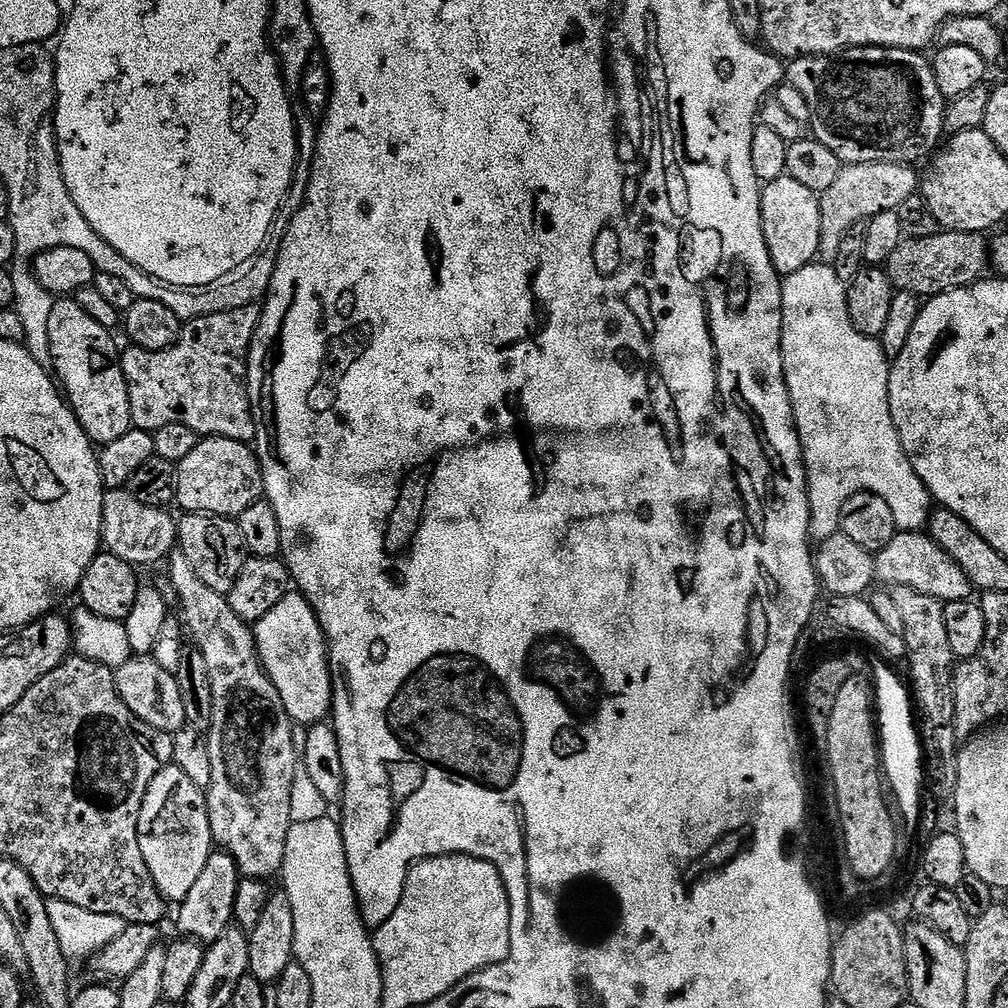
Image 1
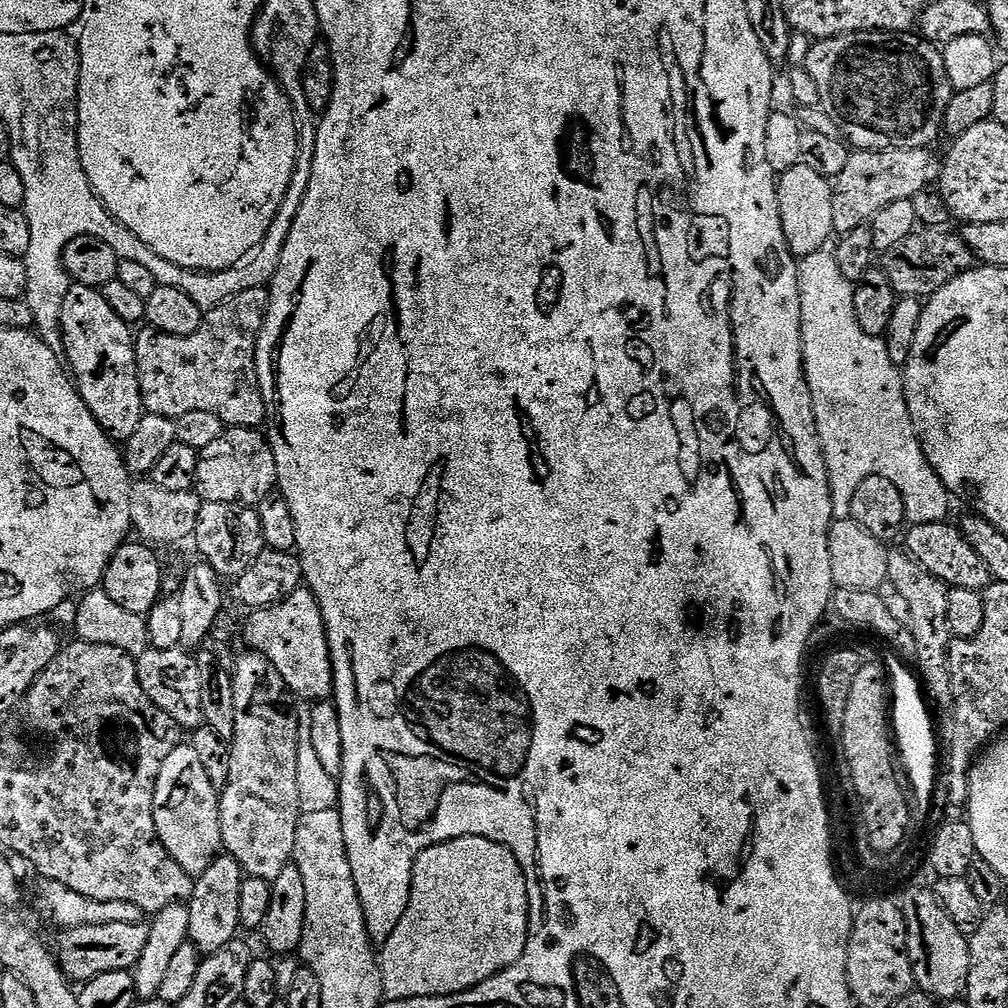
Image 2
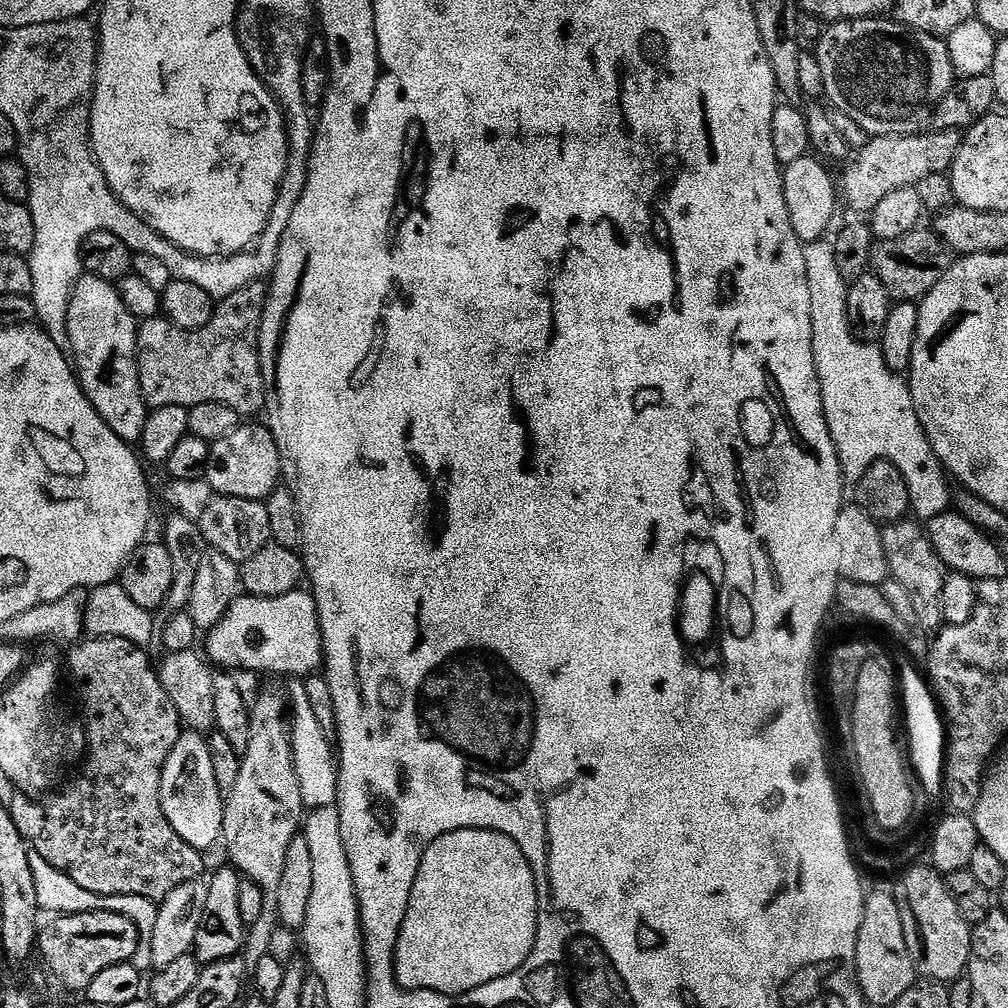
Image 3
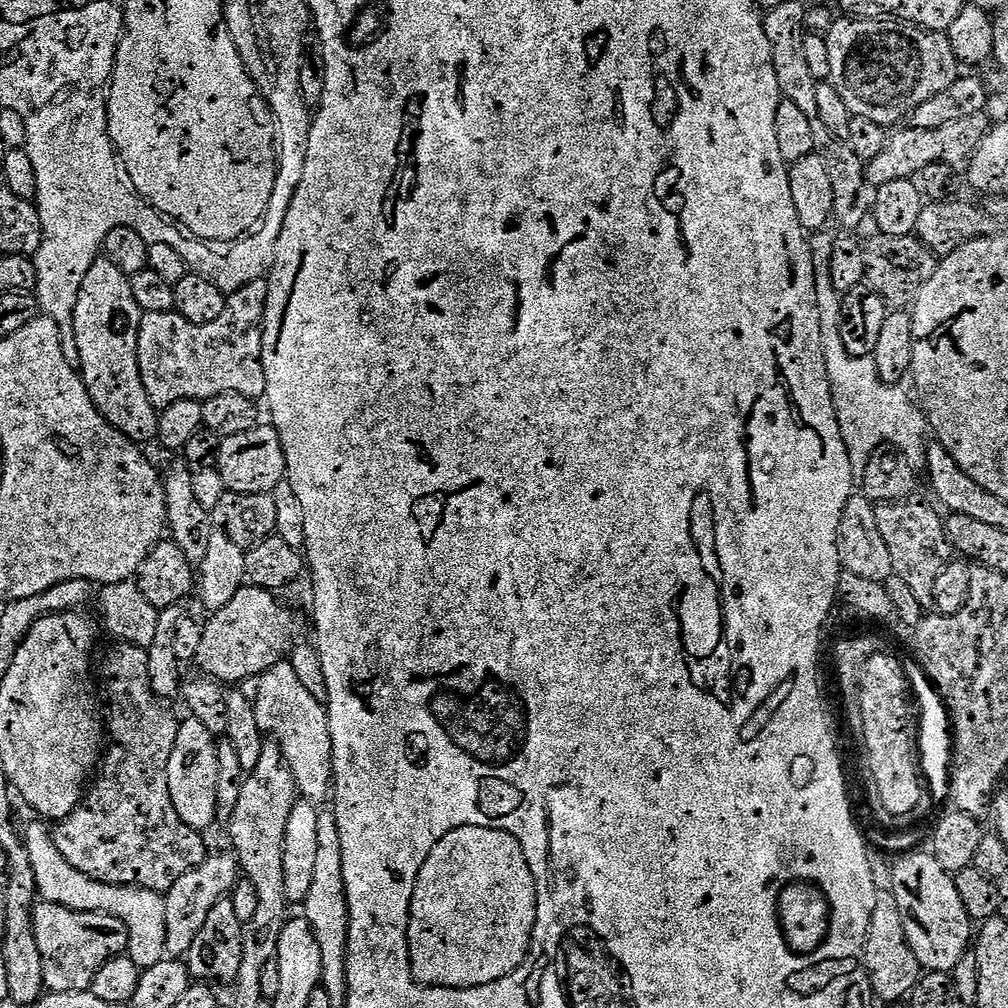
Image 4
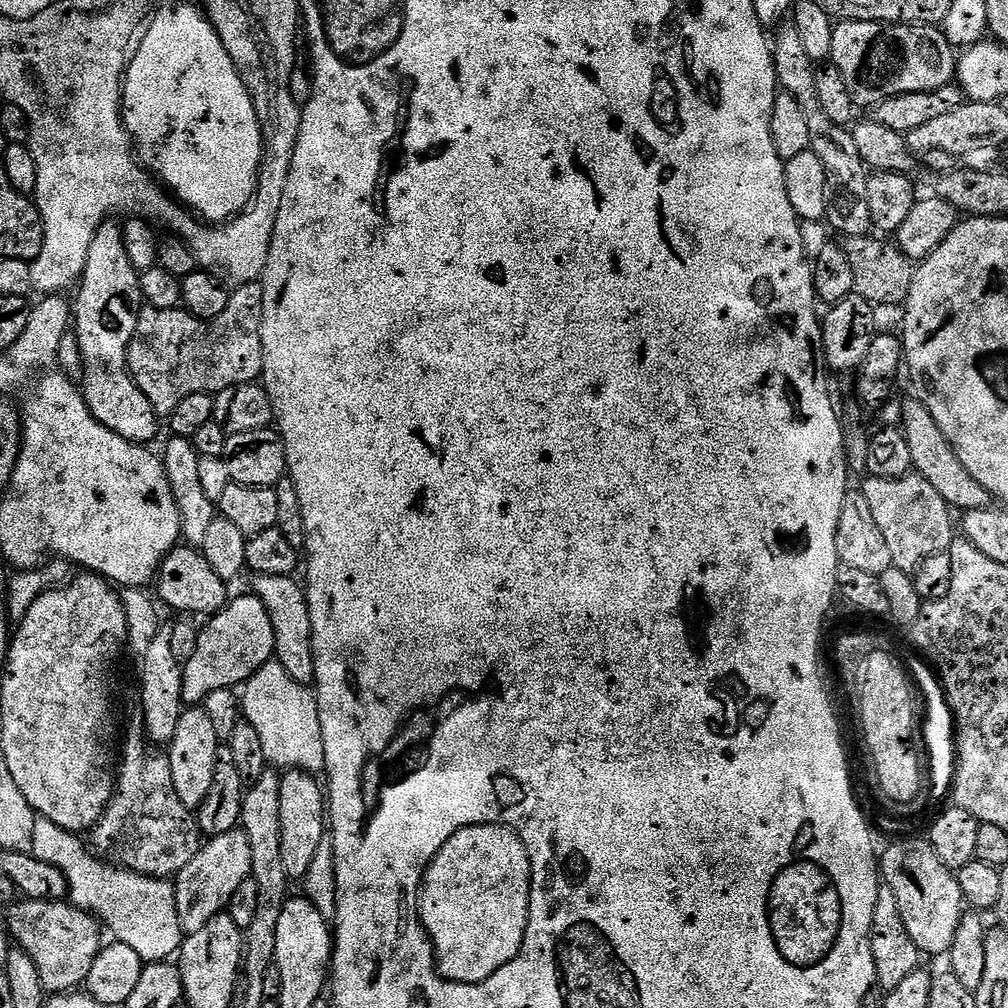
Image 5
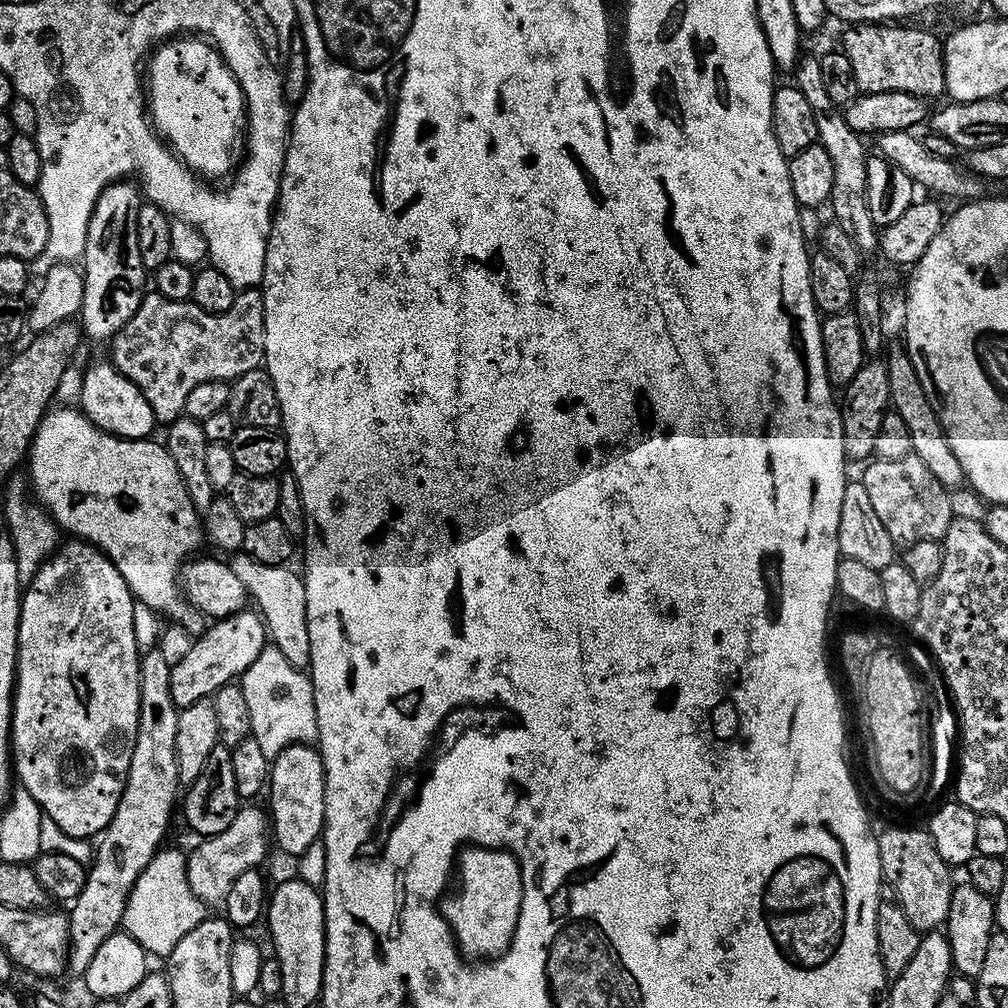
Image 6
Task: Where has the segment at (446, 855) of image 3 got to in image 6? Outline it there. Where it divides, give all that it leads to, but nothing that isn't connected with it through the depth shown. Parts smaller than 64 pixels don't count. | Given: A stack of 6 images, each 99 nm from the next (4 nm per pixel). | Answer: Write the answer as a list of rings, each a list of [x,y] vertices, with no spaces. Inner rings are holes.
[[[469,846],[461,851],[458,857],[458,884],[460,889],[456,893],[445,895],[442,900],[444,921],[452,927],[456,936],[456,943],[460,951],[469,961],[487,962],[508,951],[512,938],[516,933],[518,918],[522,910],[522,870],[520,864],[511,852],[502,848],[478,848]]]

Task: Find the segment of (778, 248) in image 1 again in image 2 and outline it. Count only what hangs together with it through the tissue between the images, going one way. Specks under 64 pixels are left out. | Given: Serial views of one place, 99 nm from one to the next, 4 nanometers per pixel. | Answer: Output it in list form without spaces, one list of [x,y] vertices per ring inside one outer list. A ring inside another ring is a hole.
[[[795,164],[790,170],[779,173],[776,197],[782,230],[793,256],[799,258],[825,251],[827,244],[824,243],[834,236],[834,202],[829,177],[814,174],[814,170],[805,164]]]

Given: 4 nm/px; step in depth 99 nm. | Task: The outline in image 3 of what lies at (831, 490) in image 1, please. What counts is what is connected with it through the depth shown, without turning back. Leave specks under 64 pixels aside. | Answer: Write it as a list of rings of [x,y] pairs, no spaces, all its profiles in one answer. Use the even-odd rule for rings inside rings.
[[[839,270],[836,274],[818,274],[818,272],[814,272],[814,274],[806,274],[806,278],[810,286],[810,322],[812,323],[812,333],[814,334],[812,345],[814,346],[814,362],[818,370],[818,382],[822,390],[822,410],[826,414],[826,426],[830,426],[830,438],[838,450],[838,462],[842,466],[845,485],[854,486],[858,482],[862,482],[862,474],[866,474],[866,470],[870,470],[870,466],[874,466],[874,462],[888,460],[894,466],[898,466],[898,470],[902,470],[902,478],[906,478],[906,486],[910,490],[910,502],[912,503],[911,515],[920,522],[938,518],[943,512],[947,512],[953,507],[954,492],[953,489],[948,489],[948,484],[950,485],[949,477],[946,475],[944,468],[940,464],[940,459],[934,454],[934,450],[926,438],[926,430],[922,430],[922,422],[918,422],[918,414],[914,406],[914,398],[912,397],[909,381],[901,373],[892,372],[890,366],[886,366],[886,358],[879,346],[876,344],[863,344],[853,334],[852,327],[848,325],[848,290],[850,284],[849,281],[842,278],[842,273]]]

